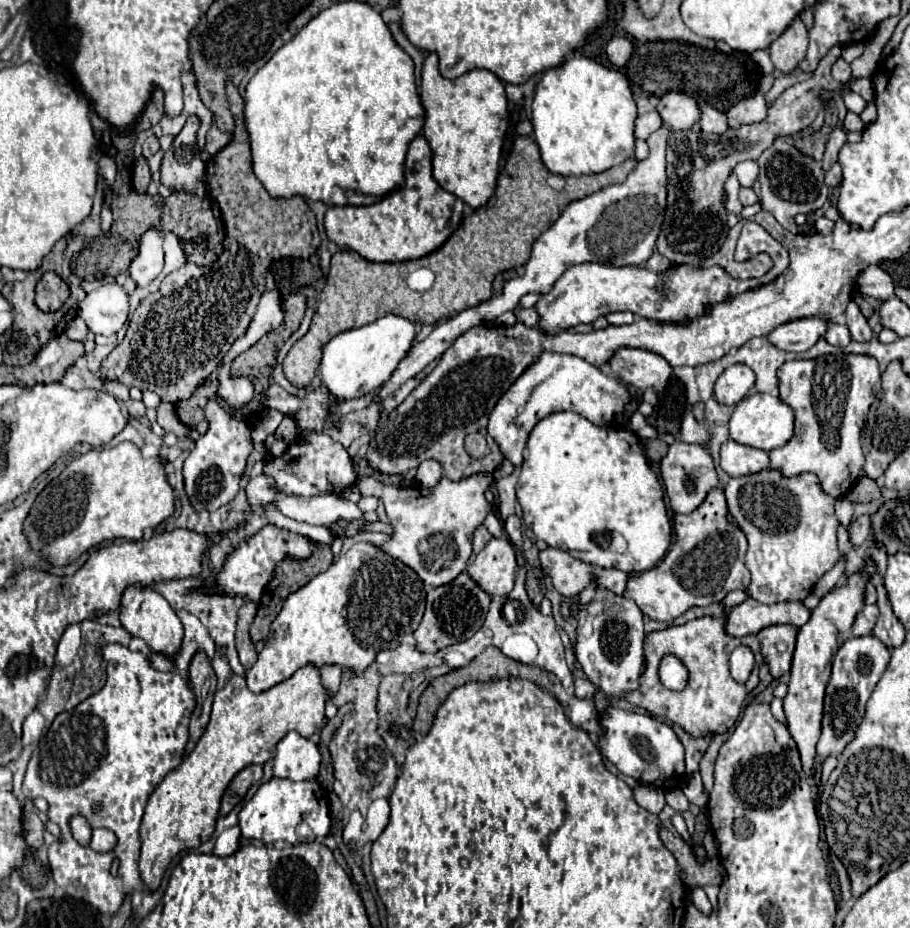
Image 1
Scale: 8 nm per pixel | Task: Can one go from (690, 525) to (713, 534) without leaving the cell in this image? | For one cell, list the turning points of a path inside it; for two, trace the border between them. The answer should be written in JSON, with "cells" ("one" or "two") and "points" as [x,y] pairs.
{"cells":"one","points":[[702,529]]}

